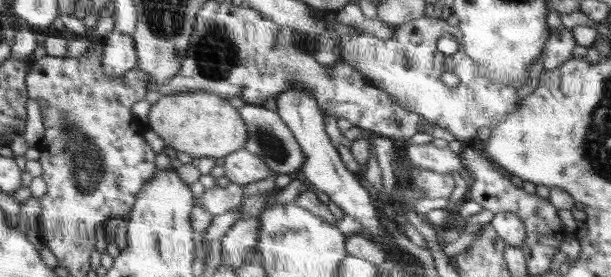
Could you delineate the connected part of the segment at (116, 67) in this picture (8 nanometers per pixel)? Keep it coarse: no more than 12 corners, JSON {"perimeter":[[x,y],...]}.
{"perimeter":[[114,29],[103,43],[101,67],[107,79],[136,68],[132,35]]}

